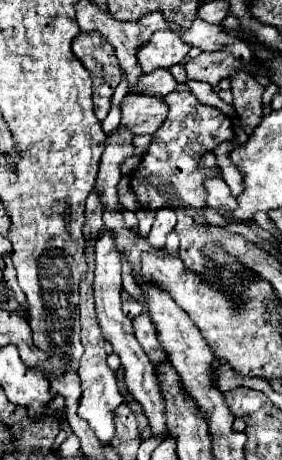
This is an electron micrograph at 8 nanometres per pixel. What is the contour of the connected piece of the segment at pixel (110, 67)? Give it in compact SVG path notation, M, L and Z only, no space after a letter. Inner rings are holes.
M79 34L73 42L73 54L81 64L89 70L93 78L93 104L95 104L95 116L99 122L105 120L109 114L111 98L121 82L119 74L119 62L115 62L115 52L99 34Z

